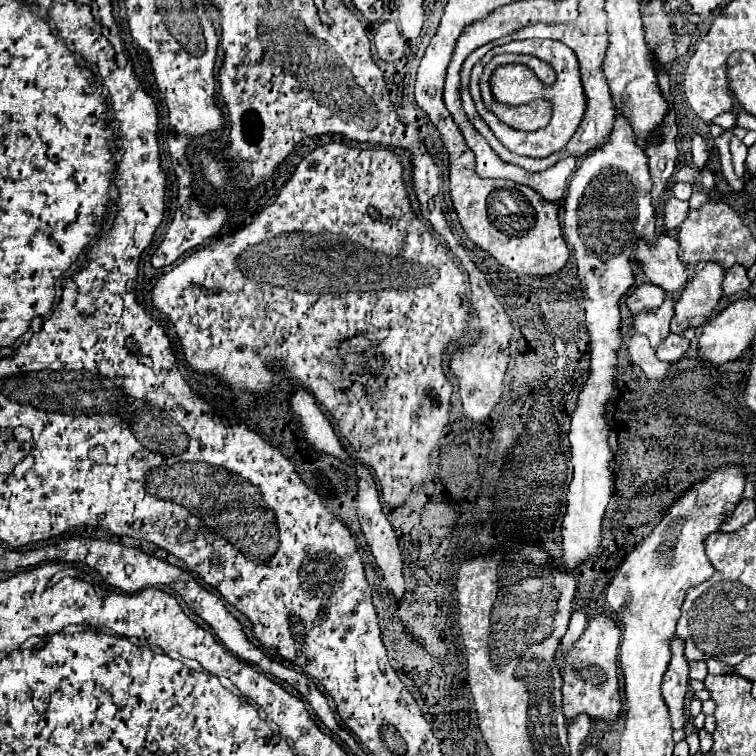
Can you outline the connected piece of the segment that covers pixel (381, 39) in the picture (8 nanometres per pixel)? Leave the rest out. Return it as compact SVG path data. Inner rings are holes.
M383 22L379 26L379 30L375 32L375 48L381 60L385 62L395 62L403 56L403 48L405 48L405 40L397 28L395 22Z

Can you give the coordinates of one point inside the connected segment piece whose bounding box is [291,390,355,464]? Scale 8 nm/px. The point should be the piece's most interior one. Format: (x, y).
(316, 428)

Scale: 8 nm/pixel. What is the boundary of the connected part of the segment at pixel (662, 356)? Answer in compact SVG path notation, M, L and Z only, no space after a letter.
M669 334L657 348L657 358L663 362L679 362L689 350L689 340L683 334Z

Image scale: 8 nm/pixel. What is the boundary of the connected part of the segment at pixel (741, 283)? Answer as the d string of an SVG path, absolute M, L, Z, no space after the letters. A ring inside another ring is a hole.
M733 264L733 268L727 270L725 280L723 280L725 296L733 296L733 294L749 290L749 288L751 288L751 280L747 276L747 270L741 268L741 264Z

